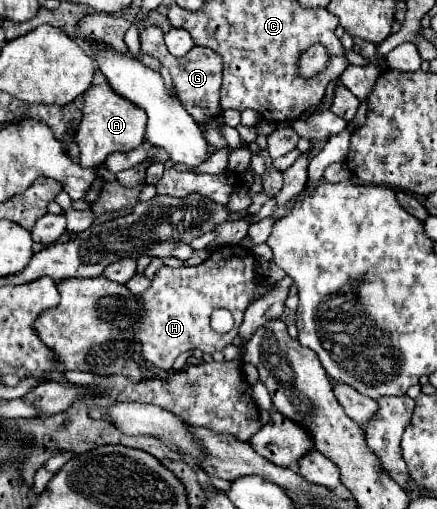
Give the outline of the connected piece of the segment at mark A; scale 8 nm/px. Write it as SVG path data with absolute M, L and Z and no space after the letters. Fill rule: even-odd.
M101 80L83 94L83 118L75 134L75 142L81 150L79 164L83 168L97 168L107 160L107 156L115 152L129 152L137 148L143 138L145 110L137 110L137 106L133 106L133 102L129 102L127 98L117 98L117 94L109 90L109 82Z

